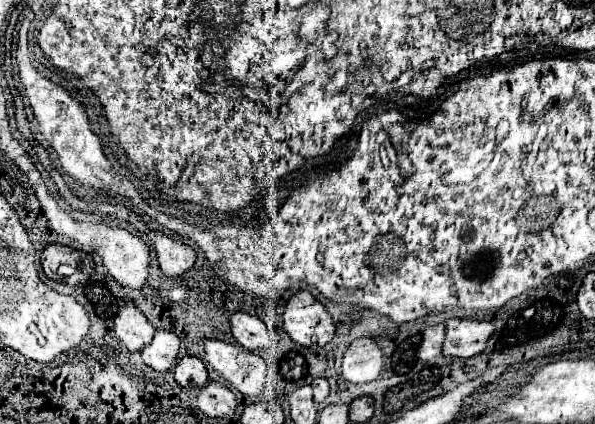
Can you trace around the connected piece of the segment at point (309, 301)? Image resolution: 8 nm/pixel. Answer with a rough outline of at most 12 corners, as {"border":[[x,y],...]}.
{"border":[[309,292],[285,306],[285,332],[301,346],[335,336],[329,312]]}

